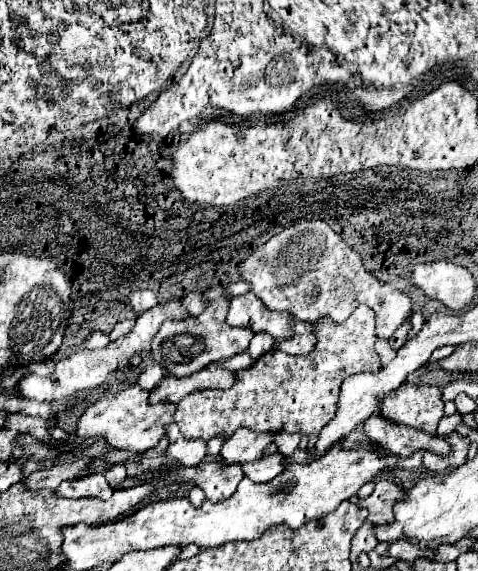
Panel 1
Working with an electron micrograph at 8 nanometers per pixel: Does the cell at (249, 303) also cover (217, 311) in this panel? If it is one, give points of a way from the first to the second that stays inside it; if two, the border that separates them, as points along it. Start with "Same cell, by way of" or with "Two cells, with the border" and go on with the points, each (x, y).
Two cells, with the border (228, 301), (226, 322), (229, 325), (246, 327), (256, 332)

